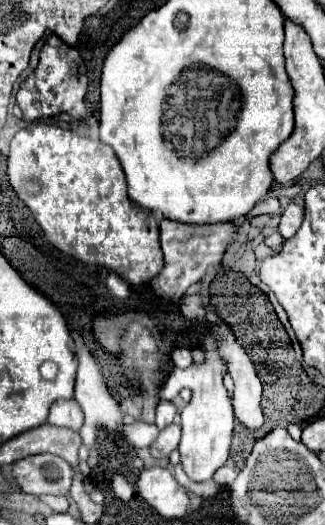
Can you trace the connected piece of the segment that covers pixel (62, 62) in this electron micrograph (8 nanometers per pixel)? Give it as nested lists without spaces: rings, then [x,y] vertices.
[[[51,34],[41,50],[37,70],[21,82],[21,88],[17,92],[17,104],[27,122],[55,117],[59,112],[67,112],[69,116],[81,120],[87,114],[87,108],[83,106],[87,86],[89,78],[83,58],[77,54],[77,50],[67,46],[59,36]]]

